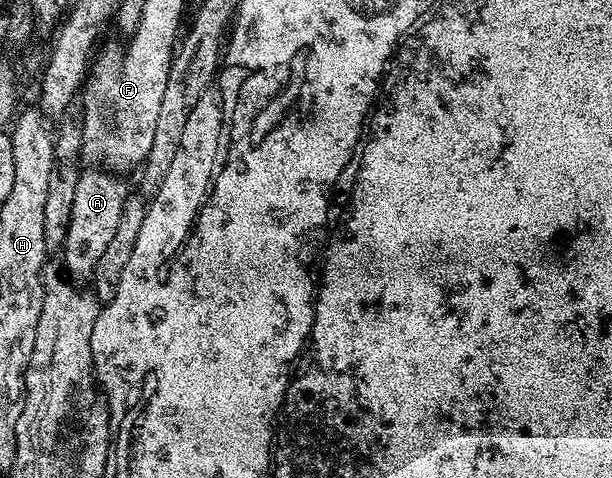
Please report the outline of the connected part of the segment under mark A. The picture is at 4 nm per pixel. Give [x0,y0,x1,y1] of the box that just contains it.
[62,168,130,284]

